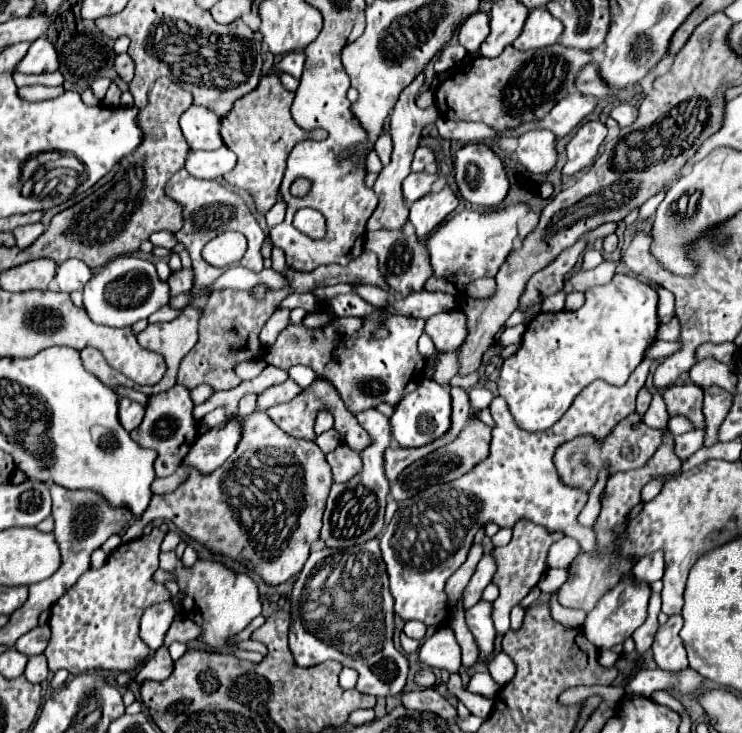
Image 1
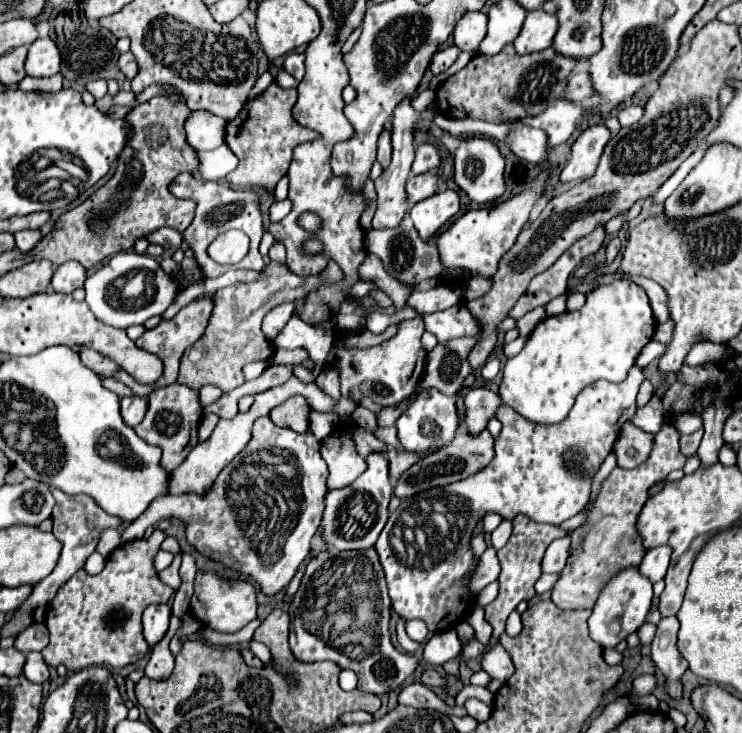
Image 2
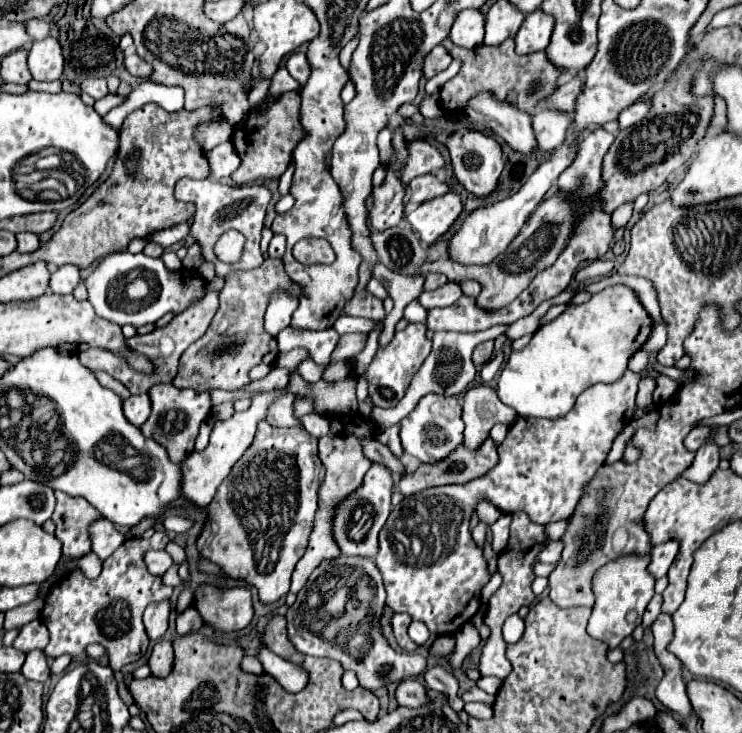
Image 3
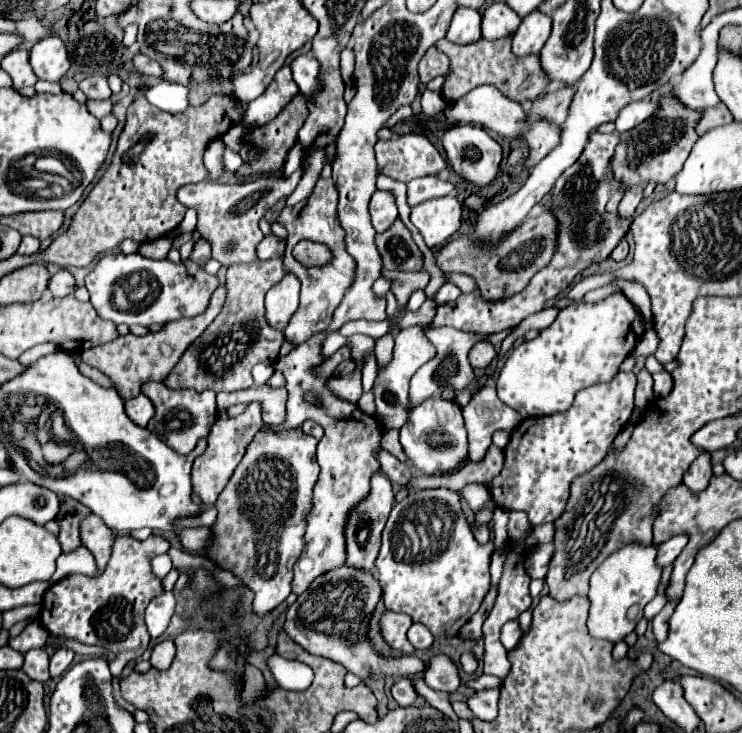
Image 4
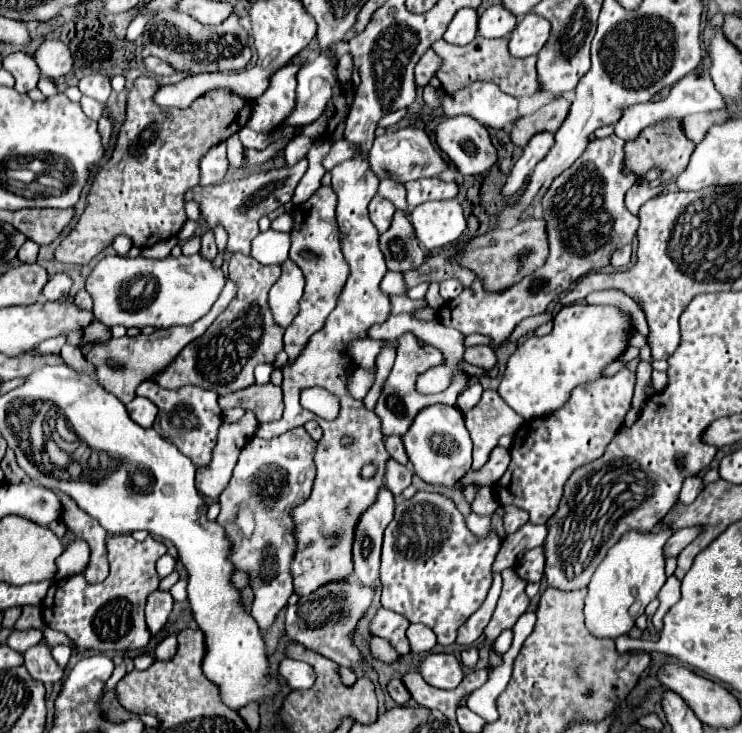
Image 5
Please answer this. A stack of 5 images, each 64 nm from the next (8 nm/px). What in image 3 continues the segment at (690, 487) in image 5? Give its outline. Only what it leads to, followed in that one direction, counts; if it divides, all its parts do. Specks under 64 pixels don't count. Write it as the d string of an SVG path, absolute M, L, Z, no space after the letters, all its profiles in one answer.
M708 442L696 452L692 466L682 476L686 480L692 480L694 484L706 484L706 480L714 474L716 468L718 468L718 446Z

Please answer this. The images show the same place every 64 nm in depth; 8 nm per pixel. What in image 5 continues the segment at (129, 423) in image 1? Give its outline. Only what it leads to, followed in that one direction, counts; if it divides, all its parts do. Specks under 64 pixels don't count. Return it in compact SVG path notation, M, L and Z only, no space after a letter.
M134 398L128 406L126 406L130 418L140 424L142 428L150 428L156 420L156 414L158 414L158 408L154 402L150 402L148 398Z

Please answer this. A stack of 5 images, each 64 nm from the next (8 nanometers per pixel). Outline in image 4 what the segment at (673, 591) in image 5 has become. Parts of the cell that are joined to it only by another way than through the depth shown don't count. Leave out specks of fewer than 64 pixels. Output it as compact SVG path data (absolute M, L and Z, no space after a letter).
M666 598L666 606L654 616L652 620L652 626L654 626L654 636L656 636L656 642L662 642L666 636L668 636L668 618L672 616L674 608L676 608L676 600L672 598Z

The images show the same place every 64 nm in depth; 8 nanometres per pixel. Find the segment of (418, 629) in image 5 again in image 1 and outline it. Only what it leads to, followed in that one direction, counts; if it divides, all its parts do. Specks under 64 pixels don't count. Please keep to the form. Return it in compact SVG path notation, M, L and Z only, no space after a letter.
M410 620L410 622L406 622L404 632L406 632L410 638L422 640L424 634L426 634L426 624L424 624L424 622L418 622L418 620Z

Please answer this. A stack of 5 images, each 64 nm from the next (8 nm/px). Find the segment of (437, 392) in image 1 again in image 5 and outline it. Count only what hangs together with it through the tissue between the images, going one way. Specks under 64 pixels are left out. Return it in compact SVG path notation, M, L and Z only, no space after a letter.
M428 406L424 408L404 436L404 446L414 472L432 486L456 490L460 480L472 466L472 440L464 426L464 416L454 406Z

